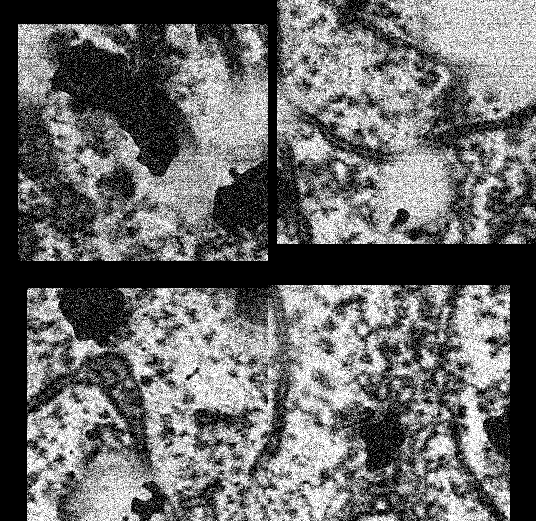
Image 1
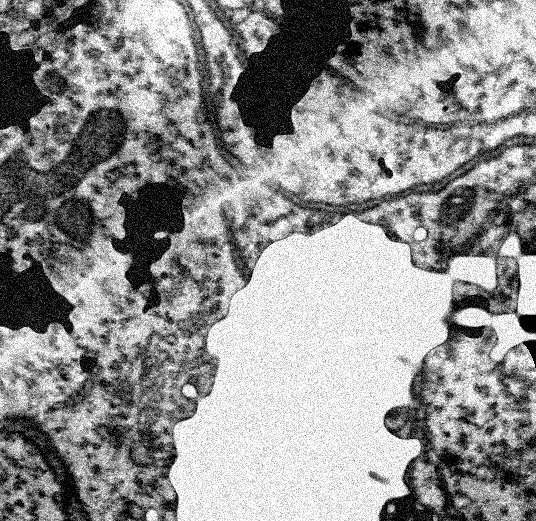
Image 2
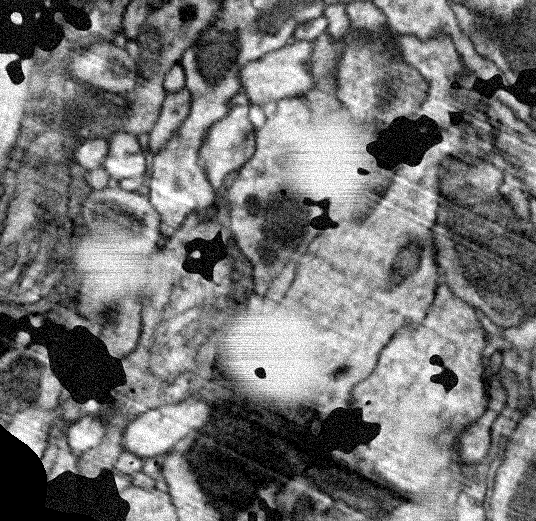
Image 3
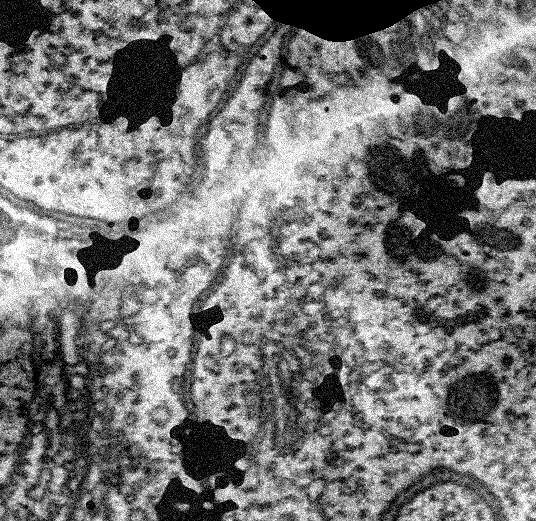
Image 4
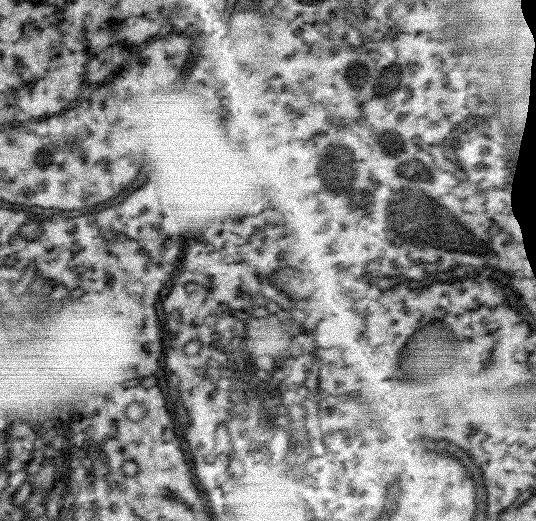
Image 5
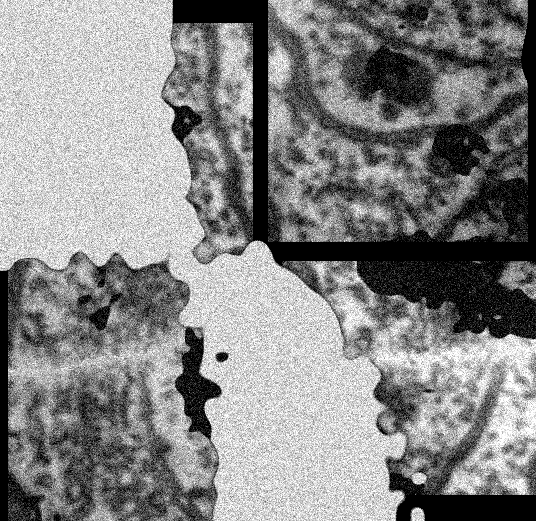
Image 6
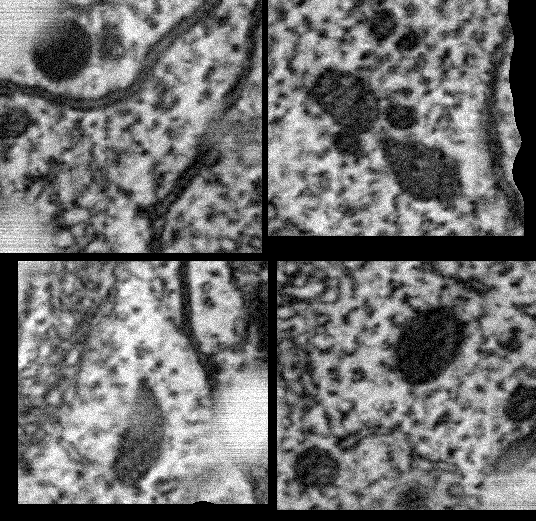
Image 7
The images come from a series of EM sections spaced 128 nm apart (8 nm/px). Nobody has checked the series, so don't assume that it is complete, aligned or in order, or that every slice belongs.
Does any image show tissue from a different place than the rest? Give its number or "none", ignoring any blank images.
3

